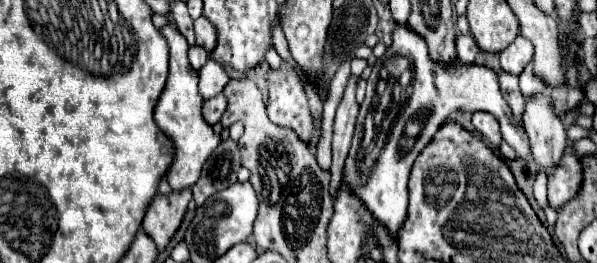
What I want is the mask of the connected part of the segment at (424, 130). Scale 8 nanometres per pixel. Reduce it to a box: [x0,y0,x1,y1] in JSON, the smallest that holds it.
[346,24,532,236]

